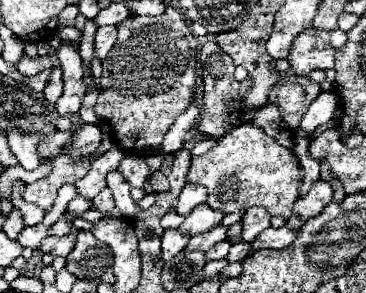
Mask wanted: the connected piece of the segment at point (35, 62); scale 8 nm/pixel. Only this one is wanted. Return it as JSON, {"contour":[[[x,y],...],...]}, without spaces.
{"contour":[[[22,53],[16,69],[26,75],[26,77],[32,77],[44,69],[52,69],[52,59],[50,57],[28,57],[26,53]]]}

